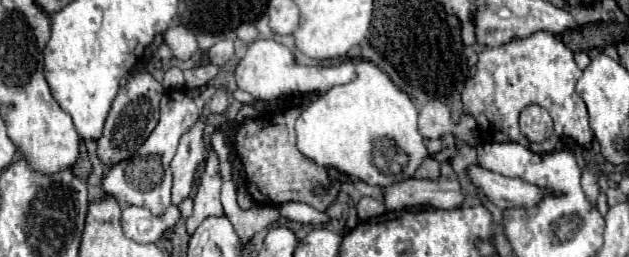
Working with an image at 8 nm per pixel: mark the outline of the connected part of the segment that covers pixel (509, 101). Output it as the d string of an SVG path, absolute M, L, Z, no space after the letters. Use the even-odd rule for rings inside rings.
M535 32L527 38L513 38L507 44L479 52L475 76L465 82L461 100L465 112L475 116L483 138L489 142L511 140L529 146L535 152L549 152L553 150L553 142L557 142L559 134L569 134L575 142L589 148L593 134L587 122L587 108L575 92L579 76L581 70L573 60L573 52L553 34ZM529 104L543 106L555 122L555 136L543 144L531 144L519 130L519 112Z

